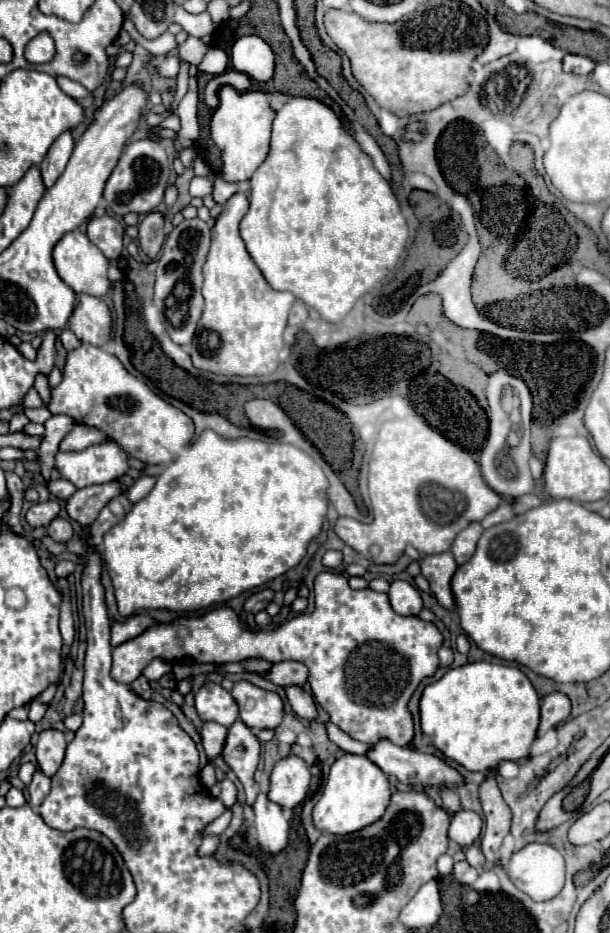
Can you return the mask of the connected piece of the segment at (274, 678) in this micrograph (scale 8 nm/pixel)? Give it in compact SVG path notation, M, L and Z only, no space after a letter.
M277 662L273 664L271 672L265 678L279 686L287 686L287 684L303 686L307 680L307 666L301 662Z

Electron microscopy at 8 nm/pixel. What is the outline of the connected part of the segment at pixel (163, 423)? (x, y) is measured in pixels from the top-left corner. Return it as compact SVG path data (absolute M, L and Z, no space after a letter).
M81 342L75 350L67 352L65 366L61 372L61 382L55 388L51 388L51 402L47 404L47 410L51 414L67 414L79 424L99 428L111 440L115 440L129 456L139 458L145 464L165 464L165 462L175 460L181 448L185 448L191 442L193 430L195 430L187 414L167 404L143 380L131 376L113 354L103 352L101 348L87 344L87 342Z

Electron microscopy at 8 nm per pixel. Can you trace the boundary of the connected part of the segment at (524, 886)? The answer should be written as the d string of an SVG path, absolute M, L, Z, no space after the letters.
M527 844L511 856L505 872L535 902L555 898L565 884L565 860L551 844Z

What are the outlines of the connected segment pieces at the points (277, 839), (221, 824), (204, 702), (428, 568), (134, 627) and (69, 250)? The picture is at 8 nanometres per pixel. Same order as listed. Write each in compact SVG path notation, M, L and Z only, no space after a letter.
M259 794L253 812L261 850L267 854L279 854L285 850L289 840L289 820L283 816L283 810L277 804L271 804L265 794Z
M227 808L225 812L217 818L215 821L210 823L204 830L205 835L219 835L223 832L227 826L229 826L232 818L232 812Z
M207 682L195 692L195 710L203 722L213 720L223 726L233 724L239 718L235 700L231 700L231 694L215 682Z
M443 552L443 554L435 554L435 556L421 556L419 566L421 566L421 574L427 578L437 602L447 610L453 610L455 602L451 596L451 576L455 574L457 564L455 564L455 558L451 556L451 552Z
M135 614L131 618L125 618L121 622L113 622L111 628L111 646L119 646L135 636L139 636L141 632L145 632L147 628L151 628L155 624L155 620L149 614Z
M79 230L67 232L53 248L53 264L59 274L59 278L75 292L75 294L89 294L89 296L105 296L109 290L109 278L107 278L107 258L91 240L81 234Z

